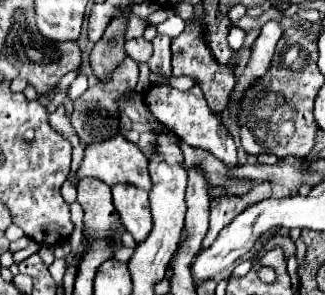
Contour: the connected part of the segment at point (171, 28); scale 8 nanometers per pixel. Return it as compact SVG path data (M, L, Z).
M170 16L168 20L164 20L162 24L158 24L158 34L164 34L164 36L170 36L170 38L176 38L182 30L184 30L186 22L180 18L180 16Z

